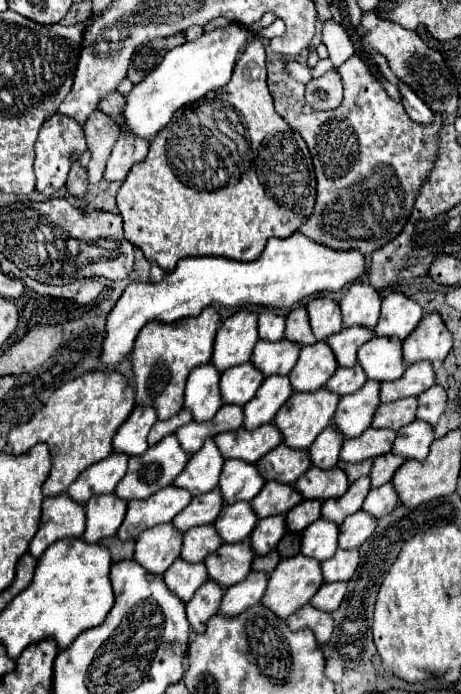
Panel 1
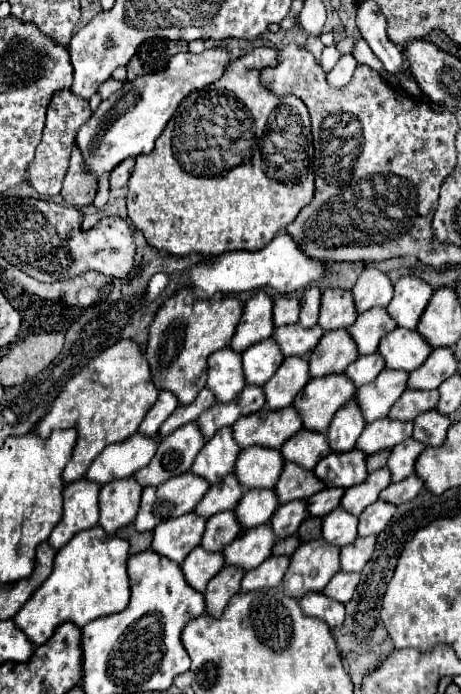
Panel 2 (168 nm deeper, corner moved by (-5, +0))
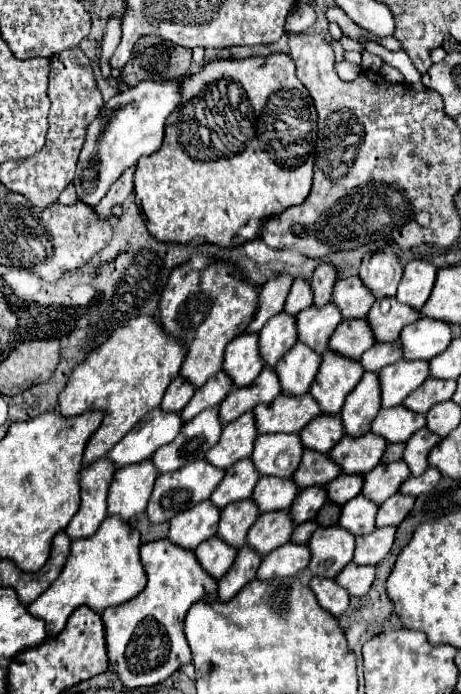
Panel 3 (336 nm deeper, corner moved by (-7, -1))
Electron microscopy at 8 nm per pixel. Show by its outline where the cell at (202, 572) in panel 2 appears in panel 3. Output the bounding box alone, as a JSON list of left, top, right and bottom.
[196,537,236,579]

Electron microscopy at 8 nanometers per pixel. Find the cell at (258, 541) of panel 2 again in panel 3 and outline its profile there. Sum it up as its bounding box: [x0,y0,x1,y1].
[248,511,294,555]

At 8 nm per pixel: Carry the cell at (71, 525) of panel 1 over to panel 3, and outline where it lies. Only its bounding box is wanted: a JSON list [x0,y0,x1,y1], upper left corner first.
[64,459,114,539]

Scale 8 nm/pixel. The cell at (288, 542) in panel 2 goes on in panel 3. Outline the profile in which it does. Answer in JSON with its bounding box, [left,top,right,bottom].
[290,521,316,543]

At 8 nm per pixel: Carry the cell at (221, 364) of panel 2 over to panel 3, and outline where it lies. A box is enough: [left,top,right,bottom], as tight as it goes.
[224,333,262,387]

